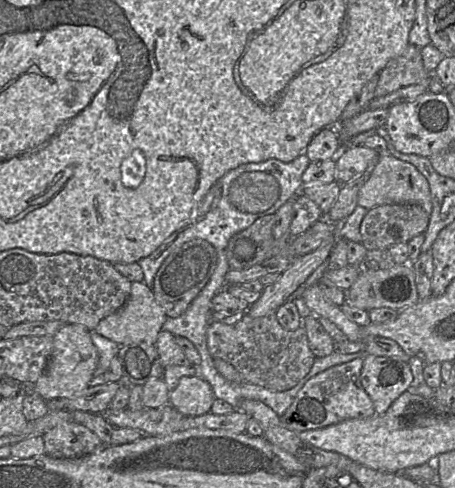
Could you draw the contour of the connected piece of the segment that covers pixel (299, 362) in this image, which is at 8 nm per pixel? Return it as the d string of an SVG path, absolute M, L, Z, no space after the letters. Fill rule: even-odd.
M276 312L256 318L245 314L240 321L229 325L211 320L207 328L207 347L214 359L222 359L231 364L241 374L243 382L274 391L286 391L295 387L307 376L316 360L303 324L296 330L286 330L277 320Z

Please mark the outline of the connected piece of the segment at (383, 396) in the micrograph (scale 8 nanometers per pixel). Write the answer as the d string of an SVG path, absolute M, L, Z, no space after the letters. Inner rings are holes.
M365 355L360 382L372 400L376 414L385 413L409 389L412 381L412 371L407 362L385 356Z

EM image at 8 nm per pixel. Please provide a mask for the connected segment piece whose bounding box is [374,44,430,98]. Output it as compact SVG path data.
M409 44L398 57L380 71L374 98L388 95L400 88L418 84L429 77L423 66L421 48Z

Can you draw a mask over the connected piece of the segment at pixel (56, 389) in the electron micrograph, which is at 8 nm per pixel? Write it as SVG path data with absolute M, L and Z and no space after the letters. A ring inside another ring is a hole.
M65 324L53 338L52 354L44 372L32 385L33 391L46 401L79 396L92 381L95 382L94 374L99 362L99 354L91 340L90 331L80 324Z

